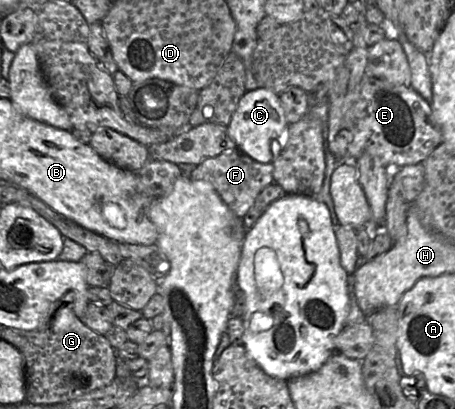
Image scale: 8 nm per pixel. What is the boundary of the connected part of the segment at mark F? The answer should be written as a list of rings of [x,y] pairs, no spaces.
[[[234,148],[218,156],[206,159],[194,168],[189,177],[192,180],[202,180],[211,183],[220,198],[235,216],[243,219],[253,205],[258,194],[266,186],[274,182],[273,173],[273,162],[257,162],[247,154]]]

